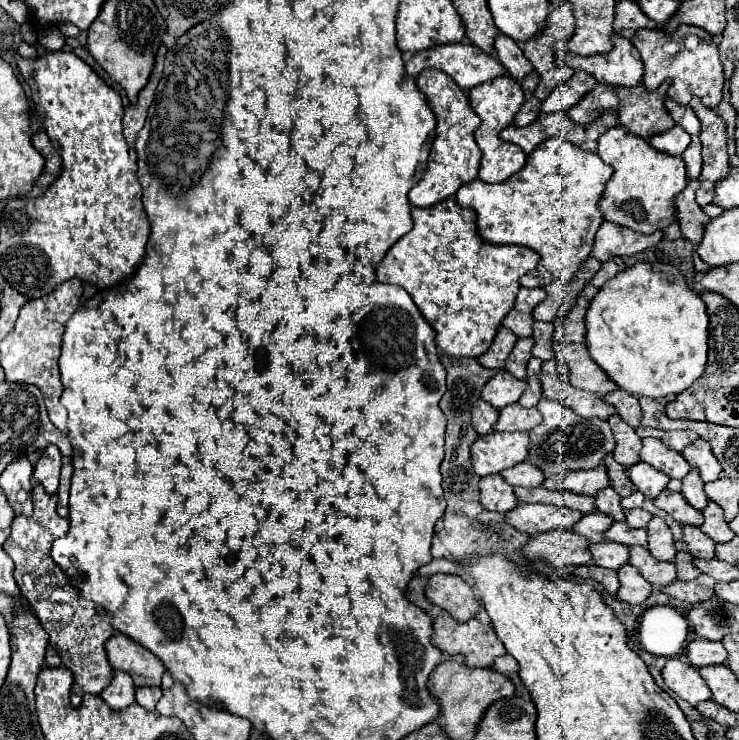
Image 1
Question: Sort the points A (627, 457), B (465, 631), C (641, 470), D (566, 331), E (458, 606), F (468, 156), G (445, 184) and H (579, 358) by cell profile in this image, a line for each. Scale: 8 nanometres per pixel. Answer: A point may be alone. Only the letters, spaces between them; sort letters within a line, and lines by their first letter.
A
B
C
D
E
F G
H

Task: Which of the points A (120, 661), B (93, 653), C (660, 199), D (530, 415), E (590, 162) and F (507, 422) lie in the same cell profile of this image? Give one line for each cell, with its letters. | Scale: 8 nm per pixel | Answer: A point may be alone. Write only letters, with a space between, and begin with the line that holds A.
A
B
C
D F
E

